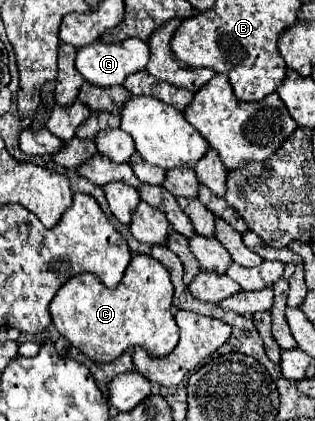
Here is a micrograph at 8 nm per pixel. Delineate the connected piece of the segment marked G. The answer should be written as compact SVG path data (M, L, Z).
M126 39L122 43L96 41L94 45L86 45L78 49L76 69L88 83L98 87L112 87L112 85L122 85L128 75L144 71L148 61L150 61L150 49L148 49L148 43L144 41L138 41L138 39Z

